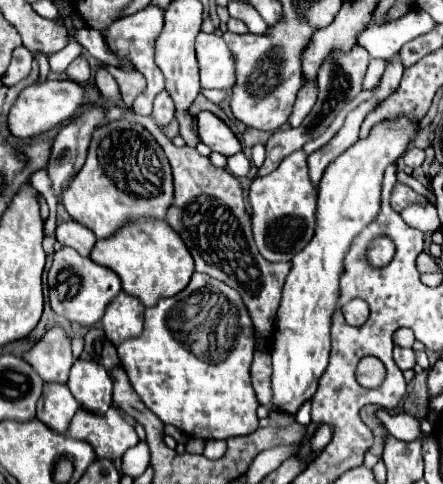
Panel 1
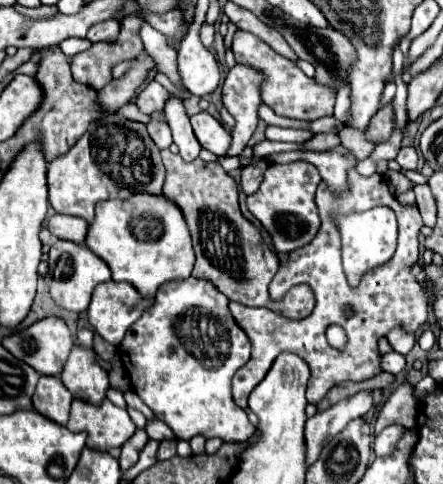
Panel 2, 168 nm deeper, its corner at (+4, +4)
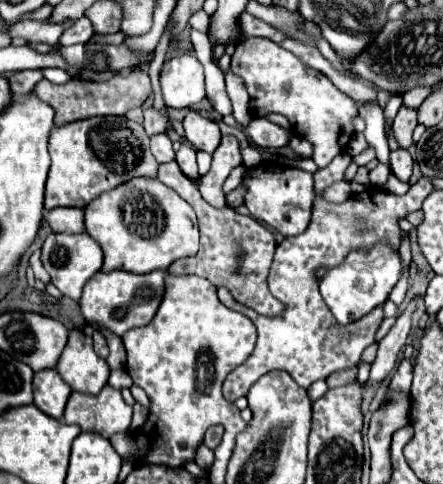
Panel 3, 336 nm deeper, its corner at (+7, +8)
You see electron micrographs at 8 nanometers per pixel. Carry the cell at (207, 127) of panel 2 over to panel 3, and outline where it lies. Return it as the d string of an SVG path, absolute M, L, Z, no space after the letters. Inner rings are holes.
M191 110L191 112L187 112L183 126L185 126L185 138L197 150L203 150L203 152L209 152L209 154L215 152L215 148L221 142L221 132L219 132L217 122L213 122L213 120Z

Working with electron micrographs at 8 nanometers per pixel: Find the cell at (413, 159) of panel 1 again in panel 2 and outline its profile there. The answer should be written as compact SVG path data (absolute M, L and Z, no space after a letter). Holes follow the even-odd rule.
M412 146L402 148L396 156L396 162L400 164L402 170L416 170L416 160L418 160L418 156L416 156L416 150Z

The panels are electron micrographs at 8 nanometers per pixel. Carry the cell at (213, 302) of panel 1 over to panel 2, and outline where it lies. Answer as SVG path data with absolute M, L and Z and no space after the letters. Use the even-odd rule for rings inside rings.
M186 278L176 282L164 282L156 292L154 306L142 314L142 318L132 324L128 334L120 344L120 356L128 372L132 390L148 404L156 418L162 418L170 426L178 440L190 440L196 434L204 438L222 438L224 442L244 442L250 440L256 432L250 424L248 414L238 408L232 400L232 376L250 360L250 338L246 332L232 320L228 310L228 298L218 292L208 280Z

